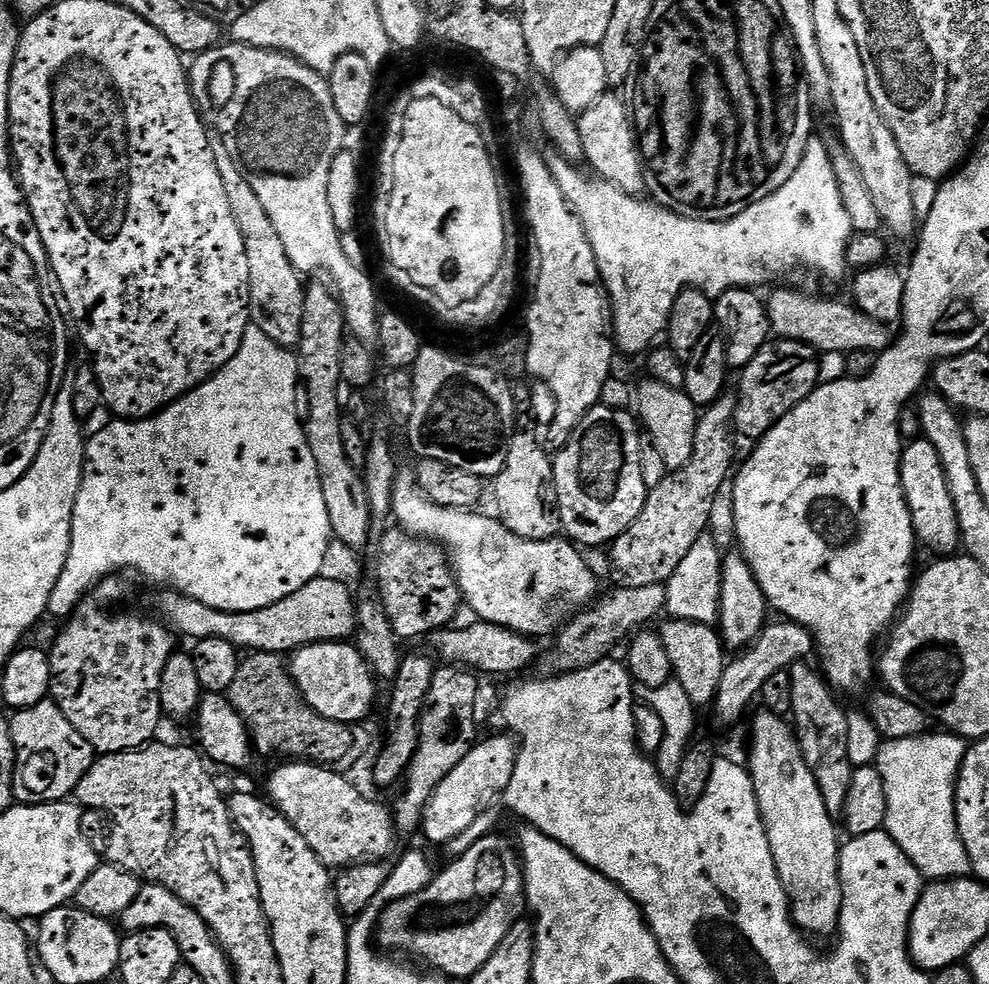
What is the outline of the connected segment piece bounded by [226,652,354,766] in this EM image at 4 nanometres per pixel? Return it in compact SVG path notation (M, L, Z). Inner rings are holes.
M274 652L245 655L226 697L245 723L256 750L272 749L281 752L284 758L321 766L336 766L339 760L347 761L353 751L351 727L322 718L301 698L283 655Z

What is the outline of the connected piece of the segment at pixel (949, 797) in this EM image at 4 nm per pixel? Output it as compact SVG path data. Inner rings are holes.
M925 734L915 736L914 738L902 738L901 740L884 740L880 746L880 752L876 755L874 766L882 774L882 786L886 786L886 818L884 819L884 828L889 836L894 838L894 842L914 862L914 866L920 871L921 876L929 881L951 880L953 878L964 878L969 875L970 865L966 846L960 837L960 831L956 825L956 777L960 775L960 763L963 762L966 744L961 737L955 734L943 734L944 736L932 736Z

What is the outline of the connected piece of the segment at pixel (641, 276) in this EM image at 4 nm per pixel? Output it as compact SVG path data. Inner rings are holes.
M818 136L808 140L802 162L786 186L729 220L691 220L623 192L608 180L587 180L577 165L561 156L549 155L547 162L590 238L610 301L615 347L632 356L653 347L652 339L667 329L674 302L686 288L697 288L715 298L732 288L751 289L756 286L752 284L762 283L768 272L813 268L828 280L846 272L852 223L842 206L827 145Z

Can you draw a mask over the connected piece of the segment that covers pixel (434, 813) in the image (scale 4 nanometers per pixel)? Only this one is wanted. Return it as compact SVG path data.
M511 735L492 736L489 740L481 739L472 747L470 754L442 778L438 790L430 798L424 811L422 836L432 844L448 844L456 840L467 828L476 824L476 819L504 795L506 786L514 774L518 744Z

